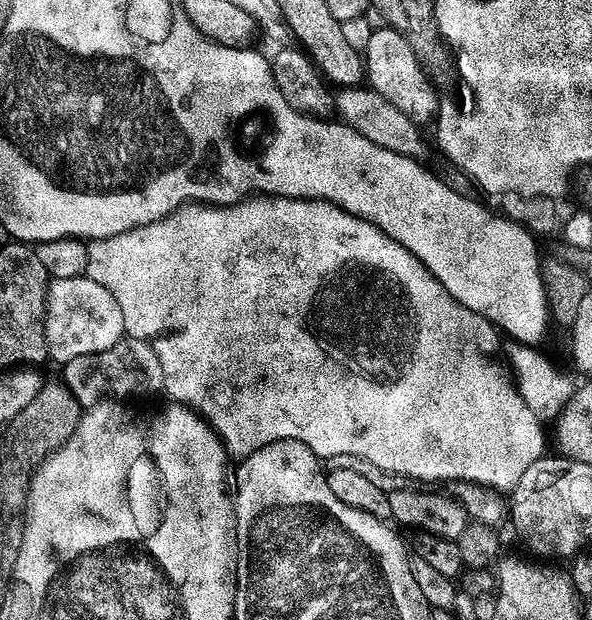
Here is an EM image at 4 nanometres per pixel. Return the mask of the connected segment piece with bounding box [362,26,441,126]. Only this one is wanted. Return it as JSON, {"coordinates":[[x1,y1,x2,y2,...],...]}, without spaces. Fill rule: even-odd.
{"coordinates":[[373,27,370,42,362,53,367,83,378,94,382,94,390,106,402,110,402,114,406,114,406,118,413,120,416,125,424,126,427,120,428,123,435,121,441,93,432,85,433,77,420,63,404,35,397,28,383,27]]}

